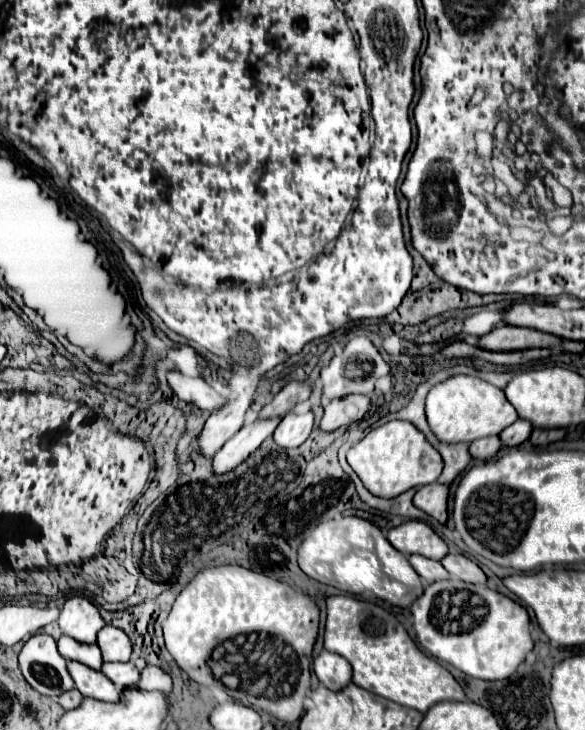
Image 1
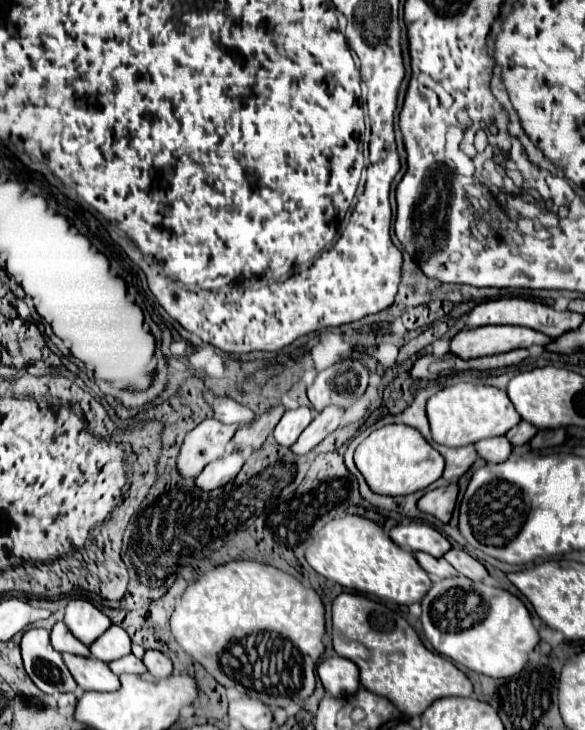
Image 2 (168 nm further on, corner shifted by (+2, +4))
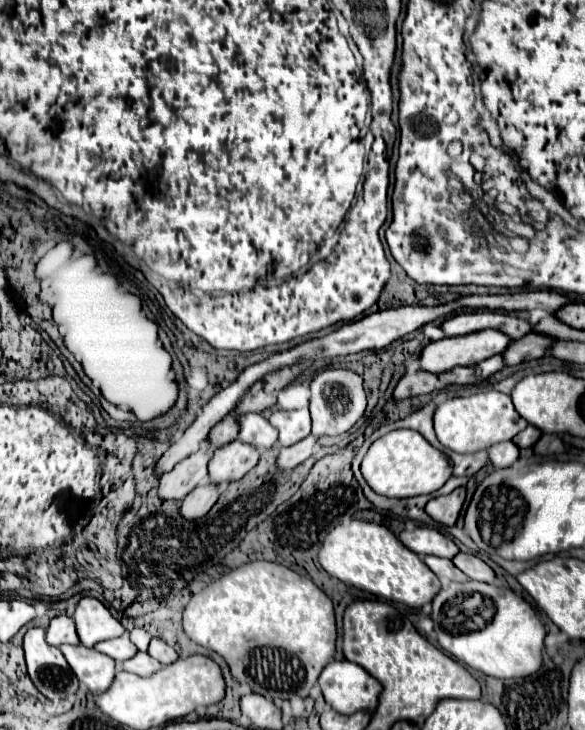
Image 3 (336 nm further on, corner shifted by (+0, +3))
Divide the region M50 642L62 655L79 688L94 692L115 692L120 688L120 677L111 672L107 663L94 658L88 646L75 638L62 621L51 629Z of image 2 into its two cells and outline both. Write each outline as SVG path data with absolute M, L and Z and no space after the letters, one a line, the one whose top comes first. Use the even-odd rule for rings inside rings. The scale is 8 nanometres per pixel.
M62 621L57 622L50 631L50 642L60 654L68 653L74 656L87 658L91 656L88 646L71 634L71 631Z
M64 653L62 660L77 686L84 691L115 692L120 688L120 677L111 672L107 663L92 655L83 658Z

